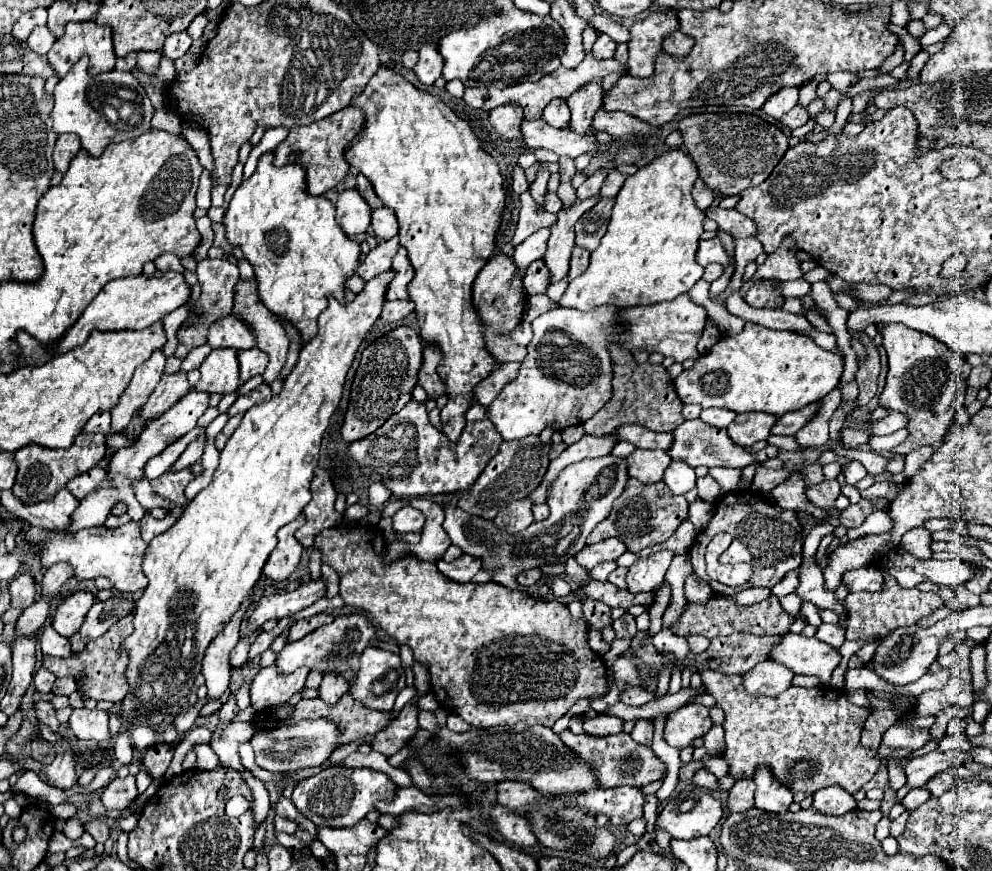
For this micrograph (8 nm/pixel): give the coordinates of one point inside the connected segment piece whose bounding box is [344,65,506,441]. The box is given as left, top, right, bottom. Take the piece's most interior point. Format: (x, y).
(426, 163)

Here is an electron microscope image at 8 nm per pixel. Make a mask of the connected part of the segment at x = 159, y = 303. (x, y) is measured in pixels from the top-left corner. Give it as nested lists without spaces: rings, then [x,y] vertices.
[[[162,273],[156,277],[128,277],[128,279],[114,279],[110,283],[106,283],[106,287],[96,295],[96,299],[84,309],[84,313],[78,317],[78,321],[52,345],[52,347],[44,347],[40,343],[36,343],[36,339],[26,333],[26,331],[18,331],[16,333],[16,343],[20,347],[20,355],[18,355],[18,365],[26,367],[26,365],[44,365],[46,361],[66,353],[70,347],[78,347],[84,345],[86,339],[90,337],[90,333],[94,329],[100,331],[118,331],[118,329],[146,329],[148,325],[160,321],[164,315],[168,315],[170,311],[174,311],[176,307],[184,305],[190,297],[190,287],[184,281],[184,275],[180,273]]]

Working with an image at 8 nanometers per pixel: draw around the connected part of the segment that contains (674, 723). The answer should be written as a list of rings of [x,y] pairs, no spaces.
[[[690,703],[668,715],[664,739],[668,745],[680,749],[692,745],[692,741],[696,737],[702,737],[710,727],[712,727],[712,719],[708,715],[708,707]]]

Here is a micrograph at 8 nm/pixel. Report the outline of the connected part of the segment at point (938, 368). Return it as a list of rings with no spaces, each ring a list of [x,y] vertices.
[[[880,323],[876,327],[882,333],[882,339],[884,339],[882,345],[888,353],[888,367],[890,367],[888,377],[886,377],[886,387],[880,395],[880,405],[884,405],[888,411],[902,411],[910,419],[910,425],[908,425],[910,435],[906,437],[904,443],[900,443],[894,449],[894,453],[906,455],[922,445],[932,445],[932,443],[942,441],[944,433],[948,431],[948,423],[956,411],[956,409],[952,409],[954,407],[952,401],[956,399],[958,389],[964,385],[970,365],[966,363],[966,359],[962,355],[958,355],[956,351],[950,351],[950,347],[946,347],[946,343],[938,343],[938,339],[934,339],[930,335],[922,335],[920,331],[906,329],[902,323],[888,323],[888,325]]]

